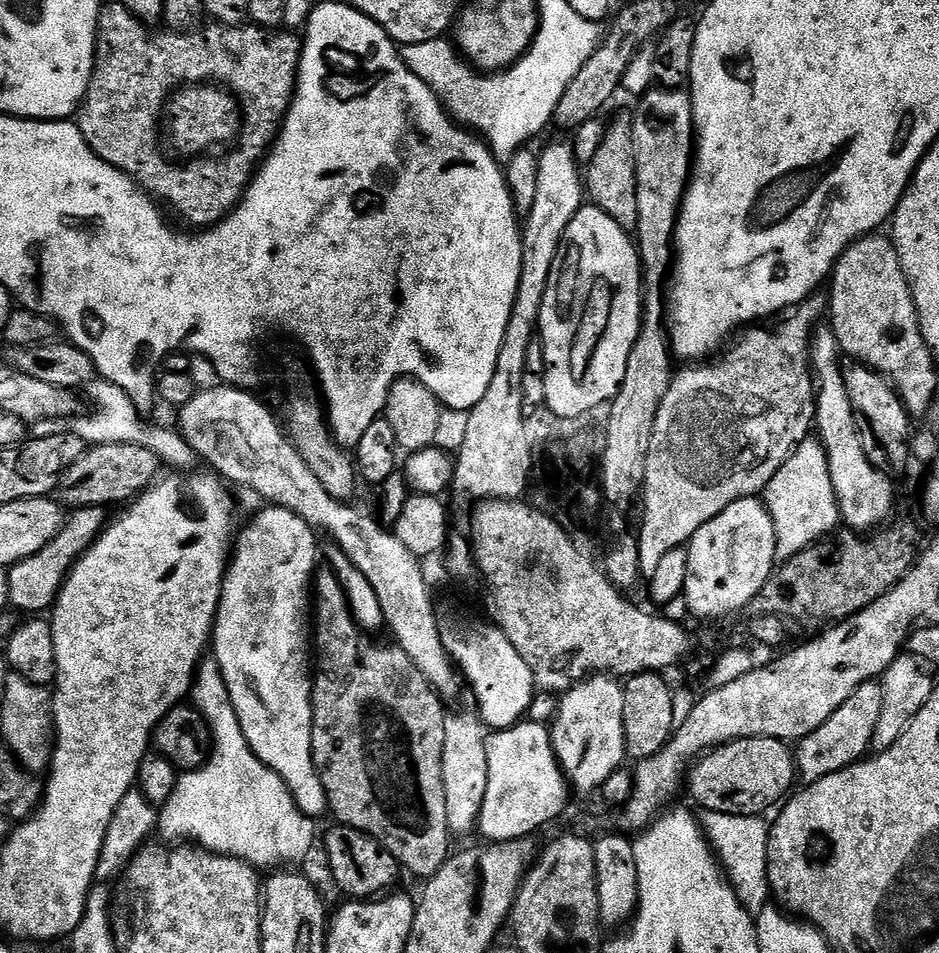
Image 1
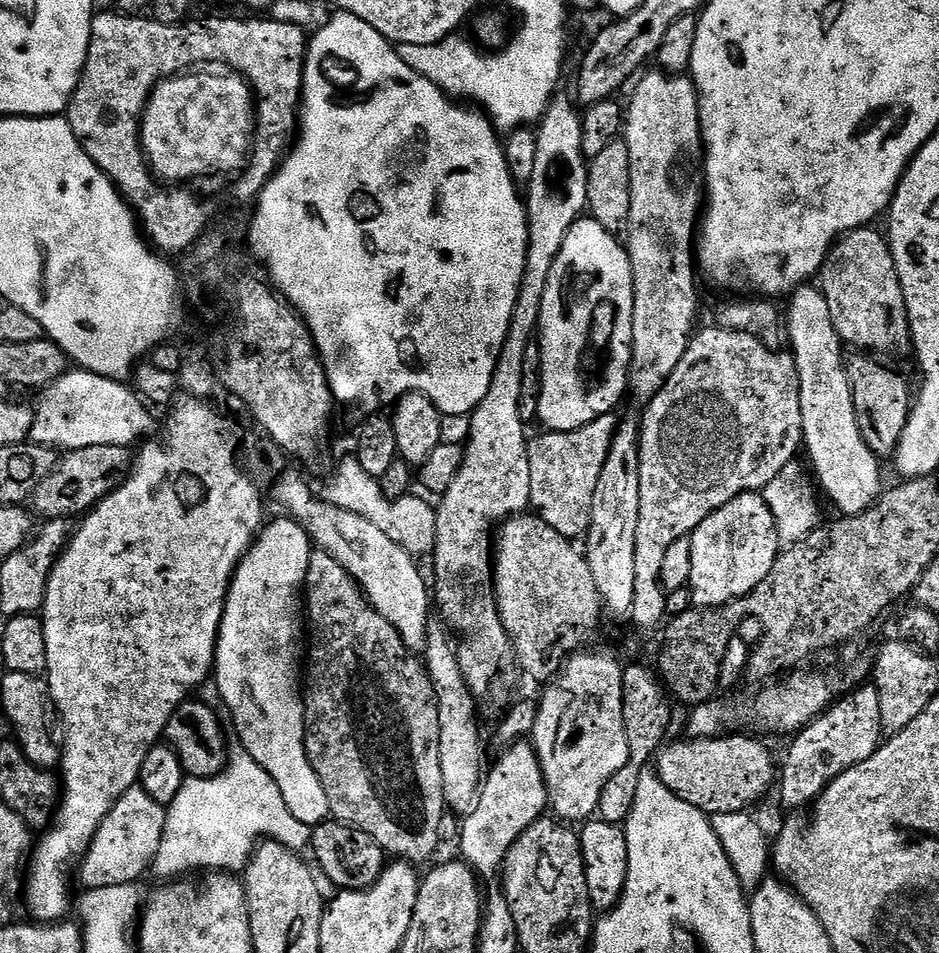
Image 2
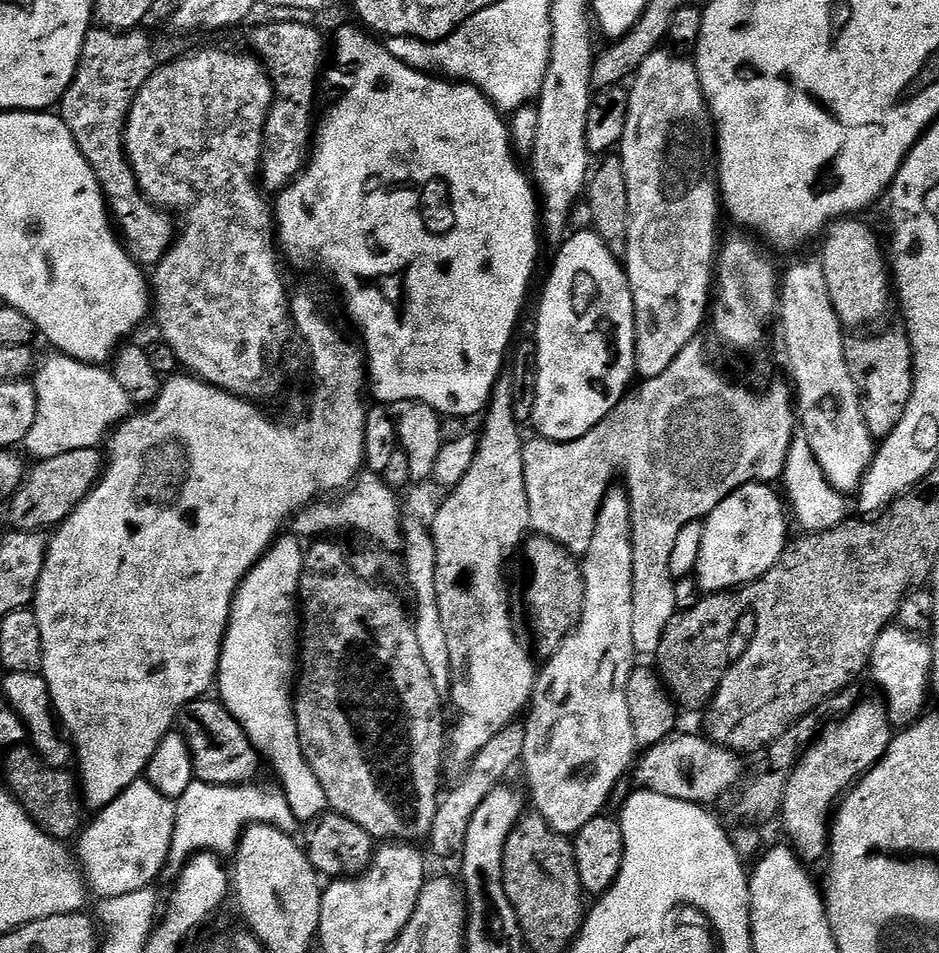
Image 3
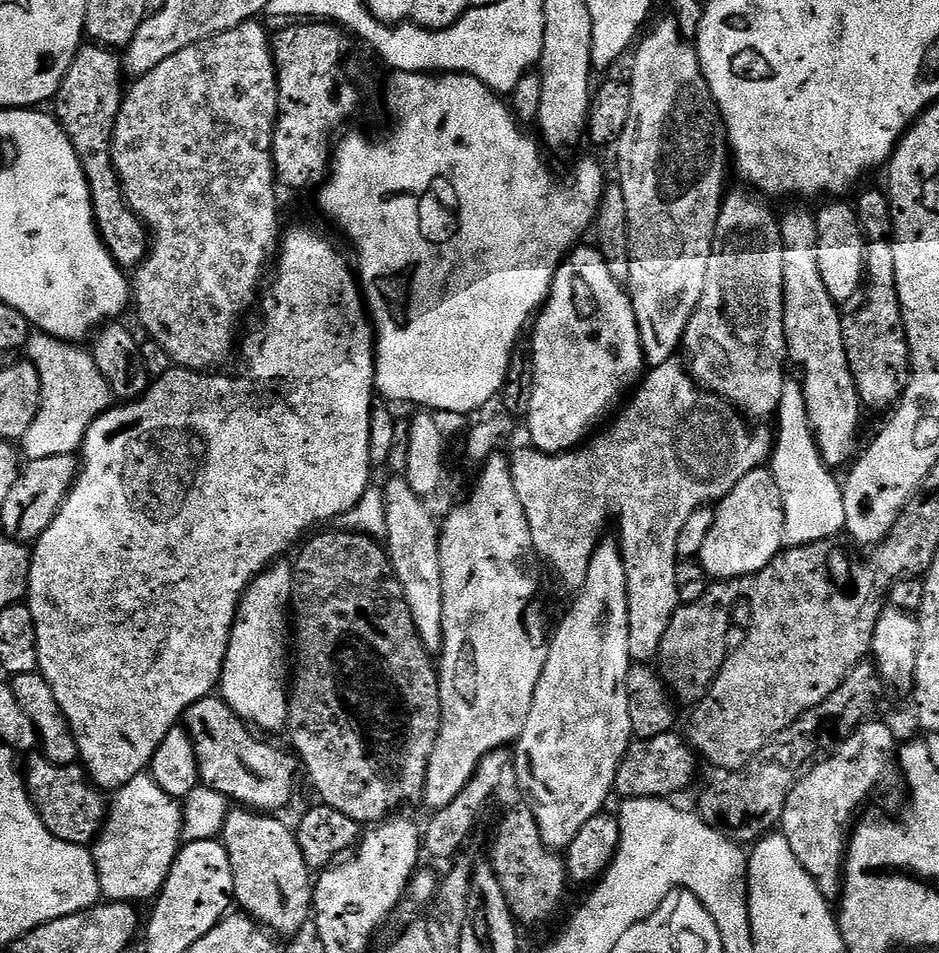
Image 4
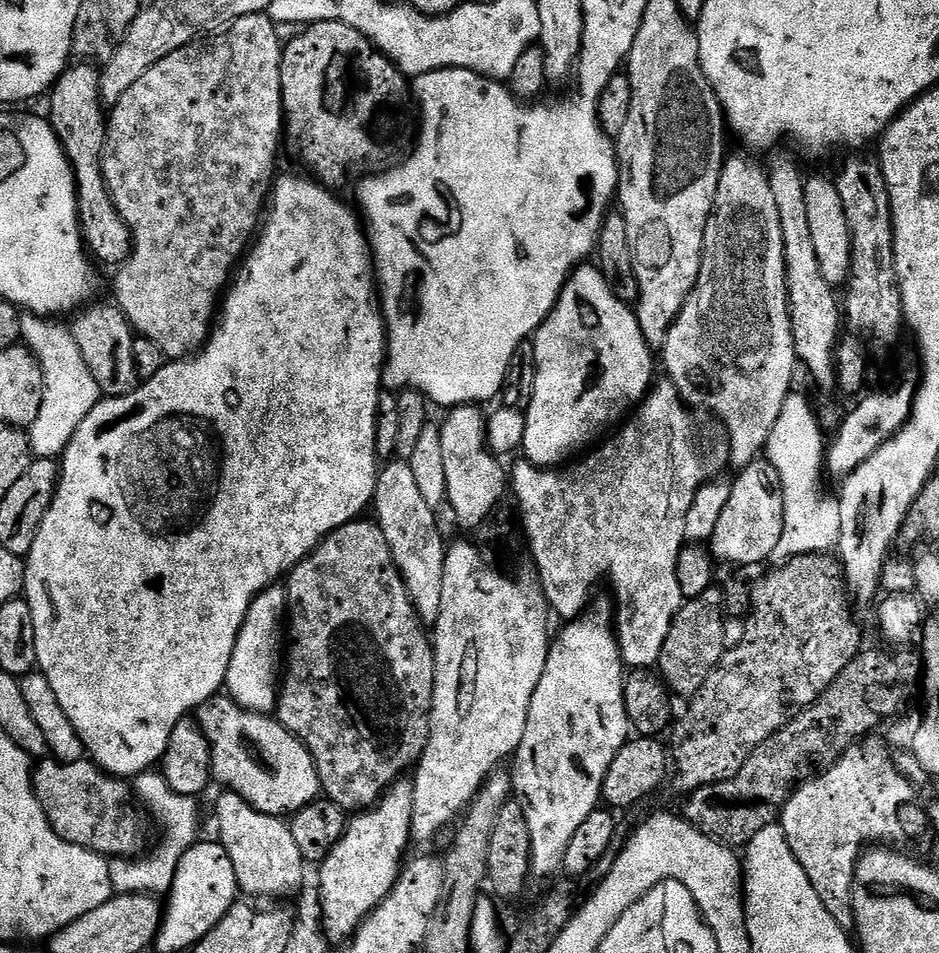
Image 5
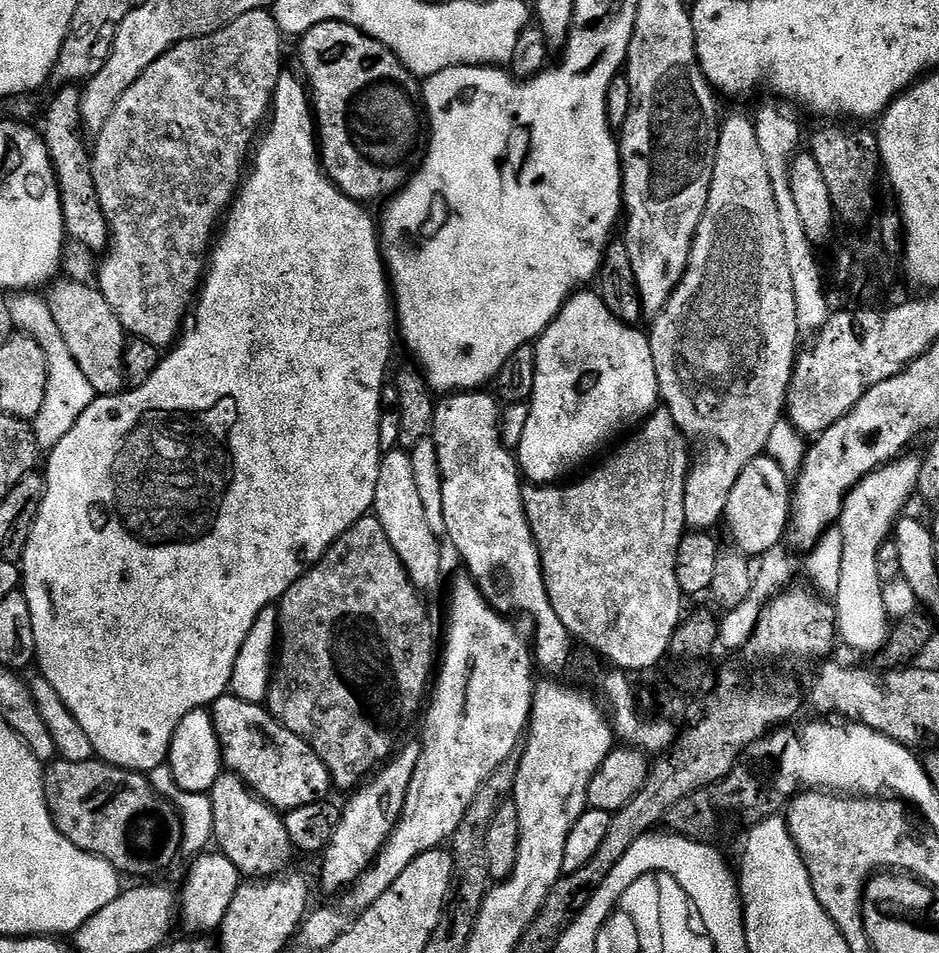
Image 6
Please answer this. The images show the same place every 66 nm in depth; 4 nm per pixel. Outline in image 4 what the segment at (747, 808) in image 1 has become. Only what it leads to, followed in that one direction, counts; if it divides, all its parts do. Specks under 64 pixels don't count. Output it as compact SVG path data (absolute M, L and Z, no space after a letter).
M673 730L660 734L654 738L646 738L645 740L633 739L632 745L626 750L626 754L622 758L622 762L618 766L618 774L616 775L615 795L624 800L641 800L642 798L650 798L658 800L661 798L675 797L675 792L680 792L683 788L688 788L692 784L692 779L696 776L696 760L698 764L698 756L694 751L691 743L683 735L678 734L679 731Z

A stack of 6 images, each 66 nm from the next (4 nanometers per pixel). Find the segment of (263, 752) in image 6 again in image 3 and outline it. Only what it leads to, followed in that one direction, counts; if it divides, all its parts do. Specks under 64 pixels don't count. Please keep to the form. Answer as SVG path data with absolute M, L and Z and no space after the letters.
M219 699L191 700L178 717L178 731L186 746L190 746L190 758L194 762L196 780L210 784L251 784L262 768L262 757L250 742L235 718Z

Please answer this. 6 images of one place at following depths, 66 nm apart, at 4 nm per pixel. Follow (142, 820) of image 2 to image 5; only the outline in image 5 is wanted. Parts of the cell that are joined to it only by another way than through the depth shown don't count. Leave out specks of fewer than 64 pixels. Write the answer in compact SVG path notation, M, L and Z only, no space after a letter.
M160 770L138 773L134 777L134 796L146 809L147 815L159 827L161 824L168 833L165 834L164 841L160 845L157 843L151 851L139 858L113 859L108 866L110 882L113 889L120 894L142 894L164 898L174 886L174 876L178 871L182 856L190 850L201 835L199 834L200 808L196 805L199 803L191 796L178 794L178 790L171 788L170 782L166 782L163 771Z

